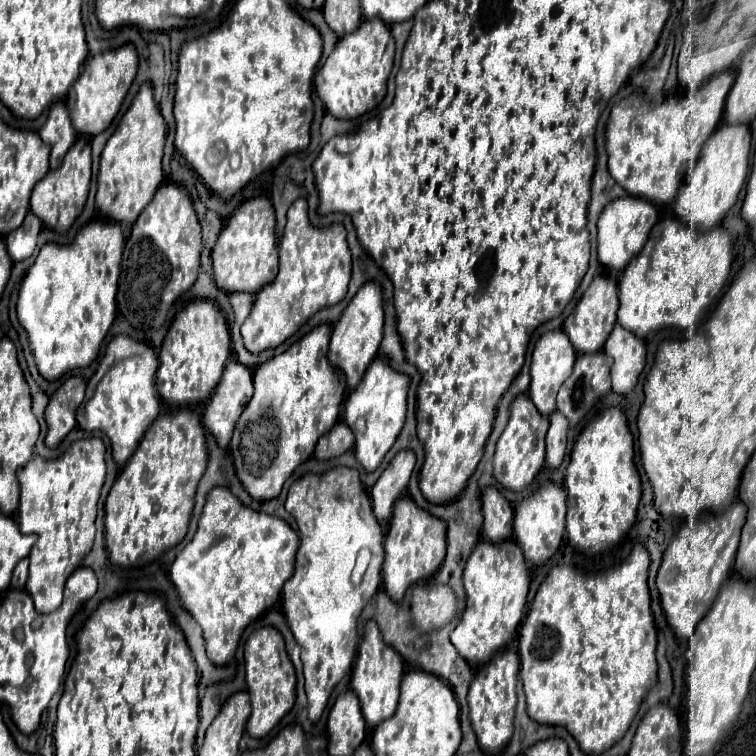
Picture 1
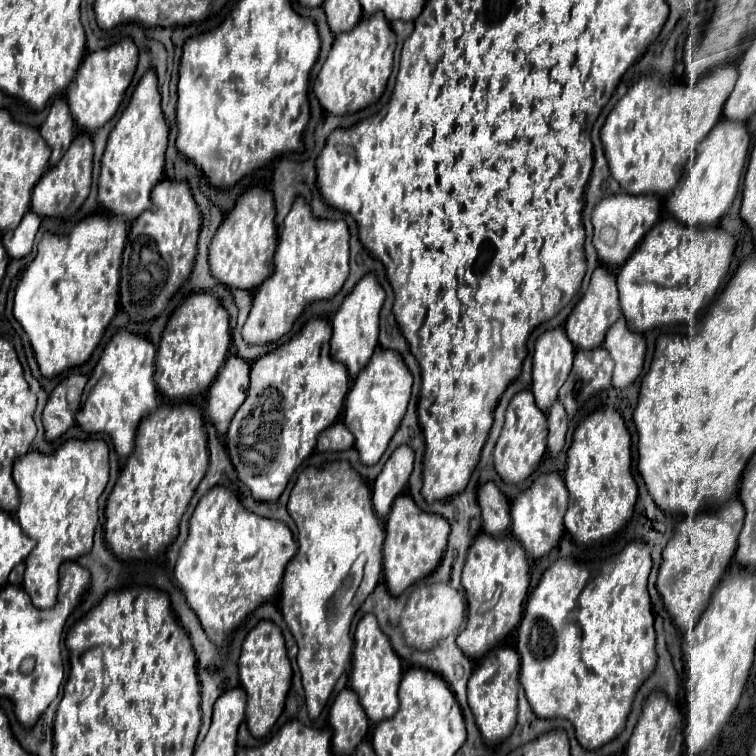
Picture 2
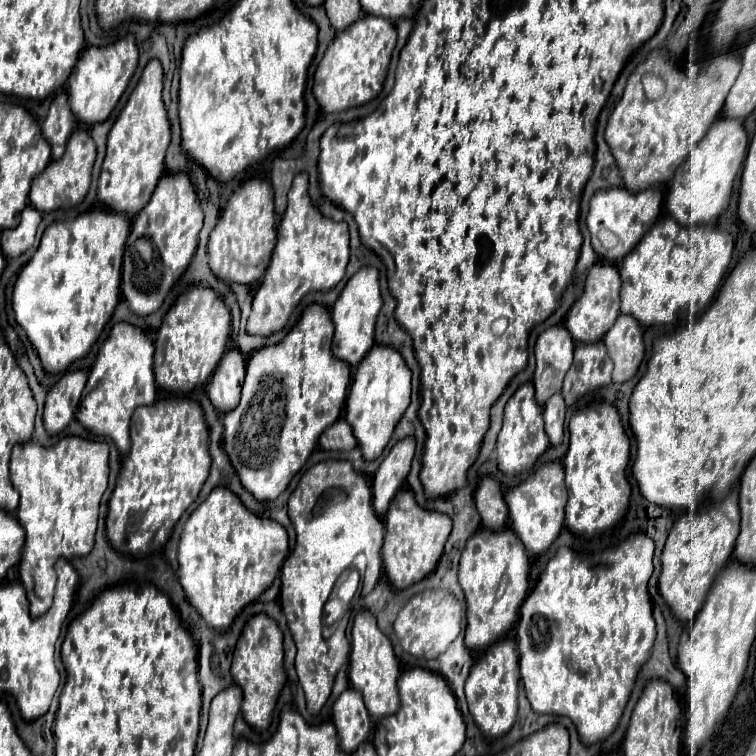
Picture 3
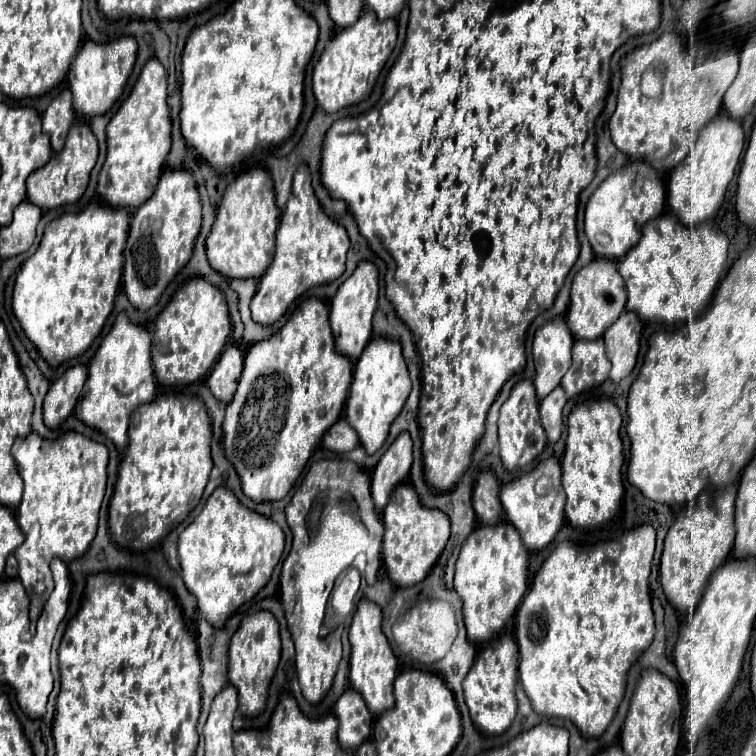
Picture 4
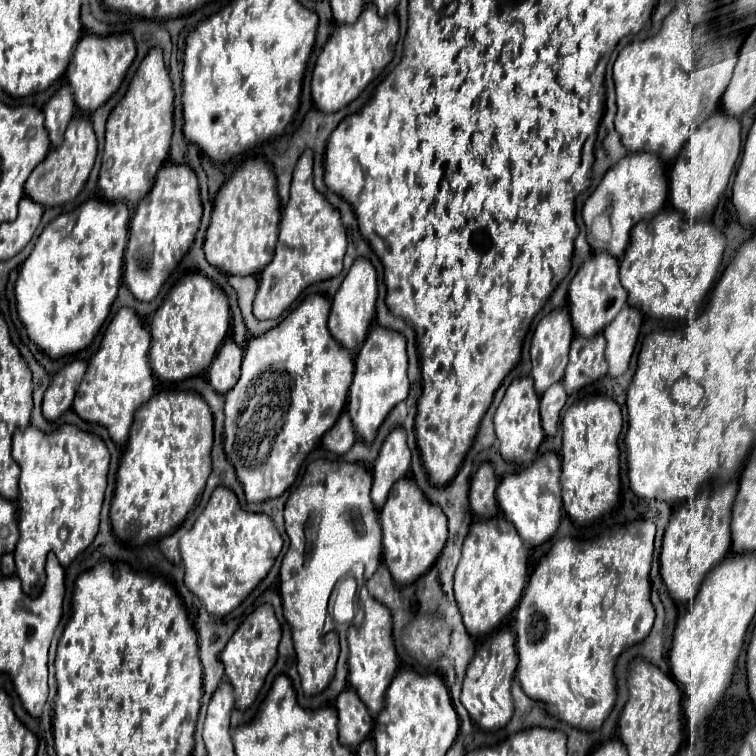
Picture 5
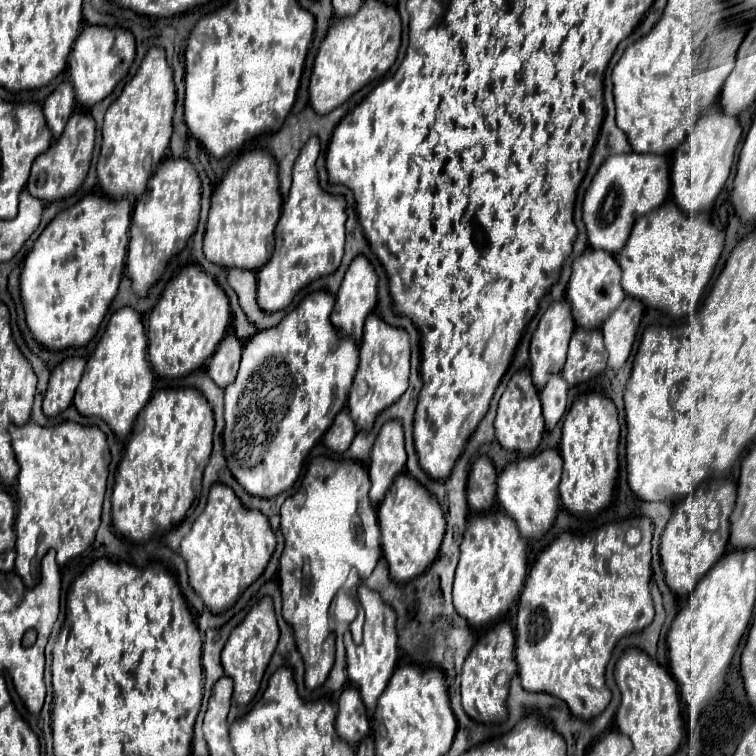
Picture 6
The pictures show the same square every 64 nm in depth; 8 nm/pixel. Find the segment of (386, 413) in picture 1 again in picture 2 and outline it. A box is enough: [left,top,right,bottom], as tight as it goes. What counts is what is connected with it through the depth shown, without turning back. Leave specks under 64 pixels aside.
[344,348,412,466]

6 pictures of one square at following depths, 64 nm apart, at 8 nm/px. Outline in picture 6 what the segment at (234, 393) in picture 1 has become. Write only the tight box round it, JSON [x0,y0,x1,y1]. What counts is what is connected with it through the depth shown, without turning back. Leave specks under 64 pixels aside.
[206,334,242,388]

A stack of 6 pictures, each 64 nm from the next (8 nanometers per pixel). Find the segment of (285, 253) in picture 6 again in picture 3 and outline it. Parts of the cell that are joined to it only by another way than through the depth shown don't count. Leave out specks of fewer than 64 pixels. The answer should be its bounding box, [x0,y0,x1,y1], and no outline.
[246,174,348,336]

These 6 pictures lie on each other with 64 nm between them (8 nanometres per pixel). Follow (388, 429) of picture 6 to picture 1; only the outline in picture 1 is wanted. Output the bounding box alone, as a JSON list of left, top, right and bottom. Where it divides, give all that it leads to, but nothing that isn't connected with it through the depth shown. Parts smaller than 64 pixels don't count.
[372,450,416,522]

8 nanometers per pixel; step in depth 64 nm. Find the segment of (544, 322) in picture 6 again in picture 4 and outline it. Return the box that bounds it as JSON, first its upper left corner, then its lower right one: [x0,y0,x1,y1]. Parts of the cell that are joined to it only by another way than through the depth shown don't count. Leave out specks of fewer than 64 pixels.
[534,318,574,400]

